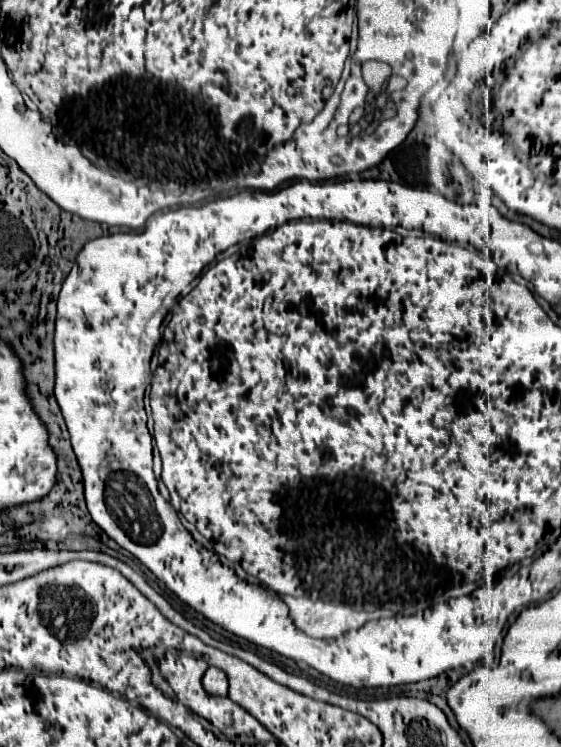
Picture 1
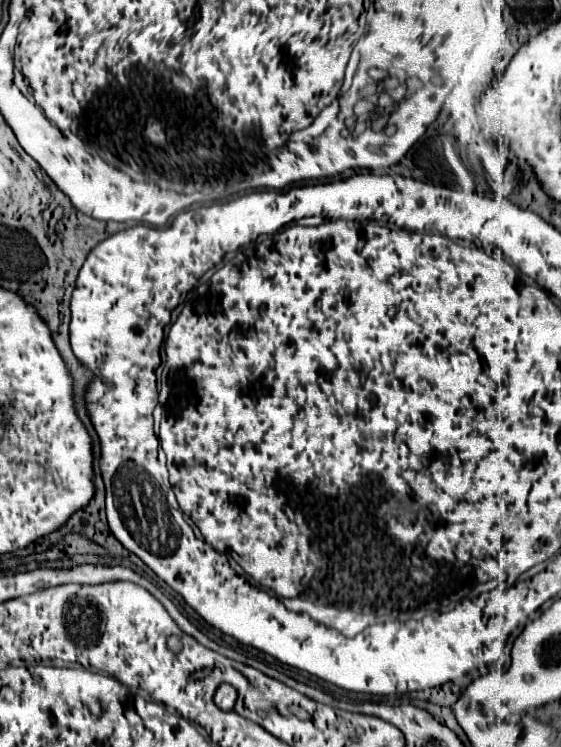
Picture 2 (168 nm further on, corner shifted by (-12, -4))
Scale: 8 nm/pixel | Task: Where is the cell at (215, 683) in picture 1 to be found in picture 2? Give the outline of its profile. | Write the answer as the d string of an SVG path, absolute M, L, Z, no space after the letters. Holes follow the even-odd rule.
M222 683L222 685L218 687L218 691L216 691L214 701L216 701L216 705L218 705L220 709L230 711L230 709L234 709L236 697L238 697L238 691L236 691L230 683Z

